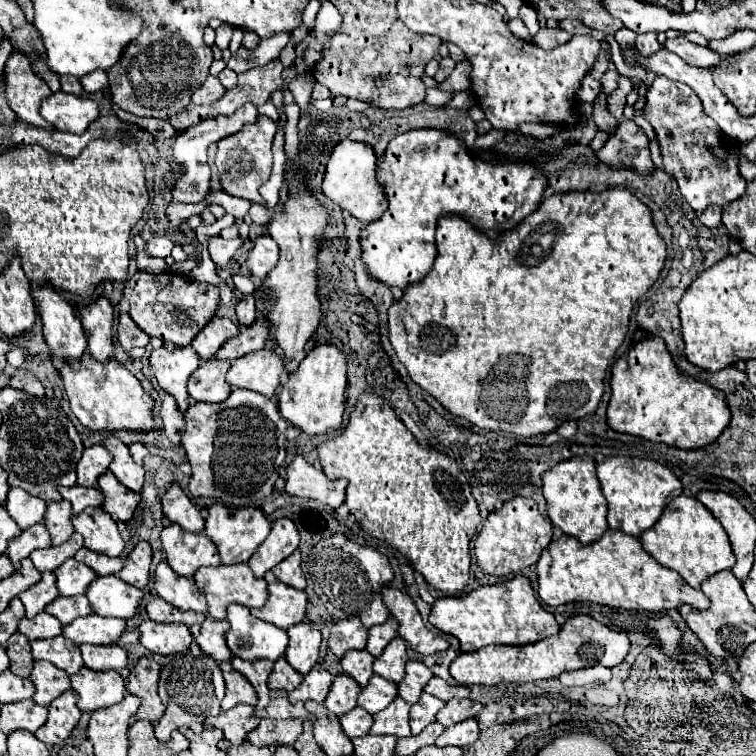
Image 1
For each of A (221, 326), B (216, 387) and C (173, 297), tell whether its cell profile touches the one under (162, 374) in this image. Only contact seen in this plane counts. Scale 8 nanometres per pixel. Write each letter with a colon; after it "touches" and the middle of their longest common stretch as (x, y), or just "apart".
A: touches (196, 352)
B: touches (188, 379)
C: touches (177, 345)

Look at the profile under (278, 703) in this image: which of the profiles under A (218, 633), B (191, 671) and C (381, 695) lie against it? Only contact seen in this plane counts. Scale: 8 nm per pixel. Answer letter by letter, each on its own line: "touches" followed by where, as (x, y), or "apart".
A: apart
B: apart
C: apart

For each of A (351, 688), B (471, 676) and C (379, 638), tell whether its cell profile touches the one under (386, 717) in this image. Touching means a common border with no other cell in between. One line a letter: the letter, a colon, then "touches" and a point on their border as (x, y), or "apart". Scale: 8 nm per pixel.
A: apart
B: apart
C: apart

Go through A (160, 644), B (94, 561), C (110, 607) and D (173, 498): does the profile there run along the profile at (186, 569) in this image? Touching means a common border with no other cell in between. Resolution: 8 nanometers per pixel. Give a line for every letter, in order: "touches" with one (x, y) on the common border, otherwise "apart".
A: apart
B: apart
C: apart
D: touches (185, 529)

